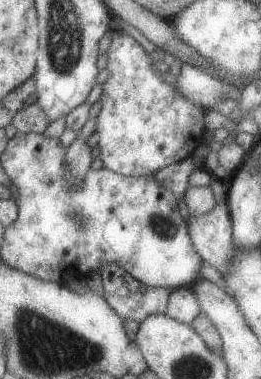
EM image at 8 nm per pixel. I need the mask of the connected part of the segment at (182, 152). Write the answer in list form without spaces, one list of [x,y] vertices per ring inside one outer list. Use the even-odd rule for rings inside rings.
[[[116,26],[113,31],[113,37],[111,40],[111,46],[107,51],[108,62],[107,62],[107,70],[109,70],[109,77],[103,84],[103,93],[101,96],[101,111],[97,116],[97,123],[95,124],[95,130],[99,135],[99,146],[101,150],[99,152],[101,160],[103,161],[103,166],[106,168],[110,168],[110,170],[114,170],[114,172],[118,172],[127,177],[140,178],[140,176],[153,176],[160,170],[165,169],[167,166],[176,164],[177,162],[182,162],[182,160],[186,160],[188,156],[193,156],[194,150],[198,148],[204,142],[204,136],[208,132],[206,128],[206,114],[207,110],[202,108],[202,106],[198,106],[198,104],[194,104],[192,100],[188,100],[176,86],[173,86],[172,83],[166,82],[162,77],[162,72],[158,72],[156,68],[154,68],[154,64],[152,64],[152,58],[150,58],[150,52],[136,40],[132,36],[128,35],[124,31],[119,30]]]

